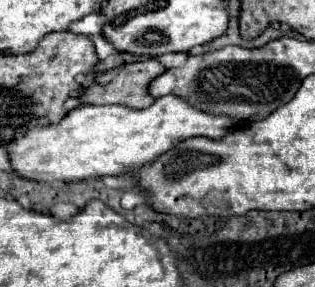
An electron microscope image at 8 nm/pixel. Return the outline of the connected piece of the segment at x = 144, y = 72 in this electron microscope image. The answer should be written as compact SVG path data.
M155 58L123 64L97 76L97 80L85 88L79 100L83 104L119 104L137 110L147 108L153 104L147 86L155 76L163 74L163 70L163 64L159 64Z

